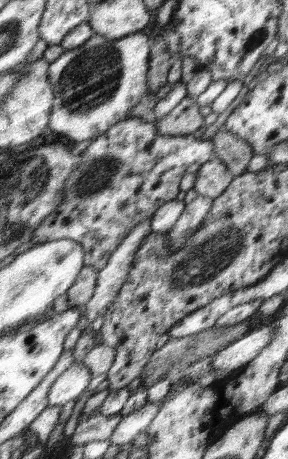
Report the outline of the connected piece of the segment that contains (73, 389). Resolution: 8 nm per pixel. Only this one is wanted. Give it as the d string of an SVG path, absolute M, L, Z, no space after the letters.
M74 362L59 376L50 391L51 406L63 406L67 401L76 400L92 379L88 367L82 362Z

